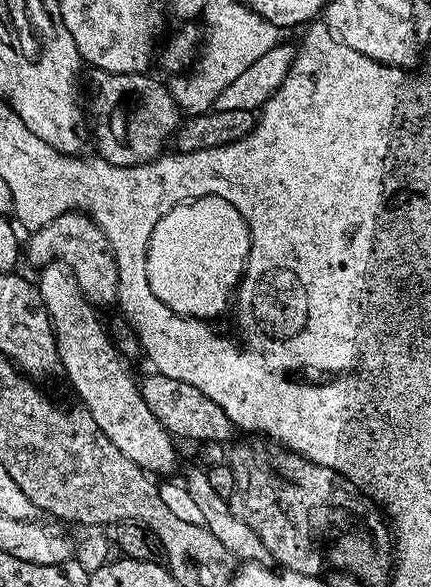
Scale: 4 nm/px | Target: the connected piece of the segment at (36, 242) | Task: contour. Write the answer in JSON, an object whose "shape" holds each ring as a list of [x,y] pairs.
{"shape":[[[69,210],[65,214],[55,216],[43,228],[32,231],[28,235],[27,245],[23,254],[36,268],[44,268],[50,262],[61,262],[75,276],[79,288],[87,296],[87,300],[94,308],[114,305],[117,302],[119,288],[119,268],[113,251],[107,248],[105,233],[93,223],[88,214],[76,210]]]}

